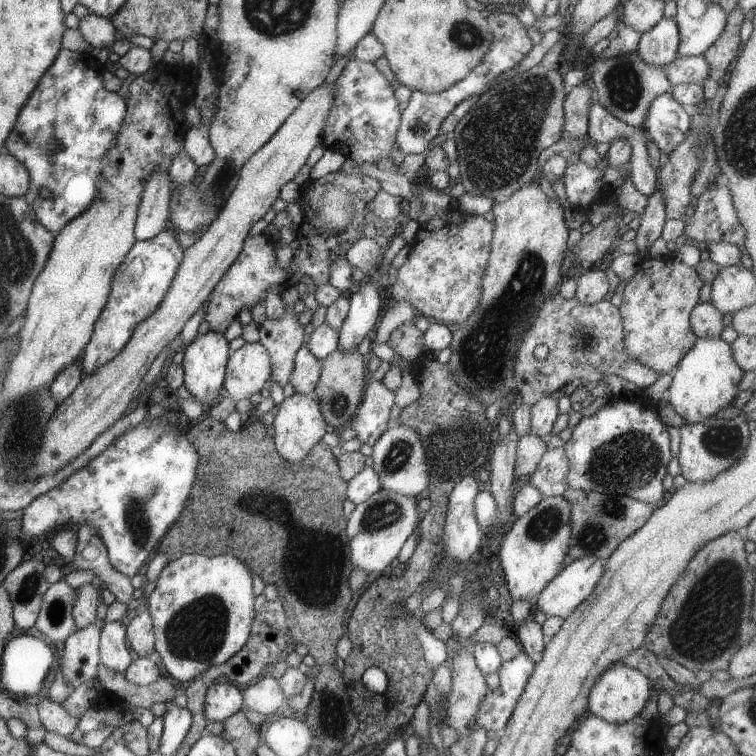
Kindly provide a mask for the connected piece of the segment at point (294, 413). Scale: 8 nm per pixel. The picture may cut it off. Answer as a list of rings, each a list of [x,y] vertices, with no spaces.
[[[294,393],[289,398],[284,398],[283,402],[277,406],[276,412],[272,424],[275,435],[270,442],[281,458],[289,463],[303,459],[328,431],[319,404],[316,400],[311,400],[307,394]]]

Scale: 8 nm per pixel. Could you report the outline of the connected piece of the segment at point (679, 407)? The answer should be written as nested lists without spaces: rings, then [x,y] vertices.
[[[697,337],[693,347],[679,360],[672,372],[673,380],[665,397],[685,422],[699,421],[715,415],[720,408],[731,405],[738,392],[736,385],[743,374],[743,370],[733,361],[730,344],[717,337]]]

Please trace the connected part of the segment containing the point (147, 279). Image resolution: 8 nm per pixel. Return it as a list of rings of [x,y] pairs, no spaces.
[[[163,230],[151,239],[135,241],[129,248],[113,274],[108,300],[95,320],[90,340],[82,351],[83,375],[93,373],[114,358],[131,337],[135,326],[155,310],[173,279],[183,252],[174,238],[174,230]]]

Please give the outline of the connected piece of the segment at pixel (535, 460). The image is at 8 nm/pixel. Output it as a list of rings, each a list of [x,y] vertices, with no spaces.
[[[534,435],[519,437],[514,449],[515,480],[520,476],[531,475],[545,452],[546,446],[539,437]]]

